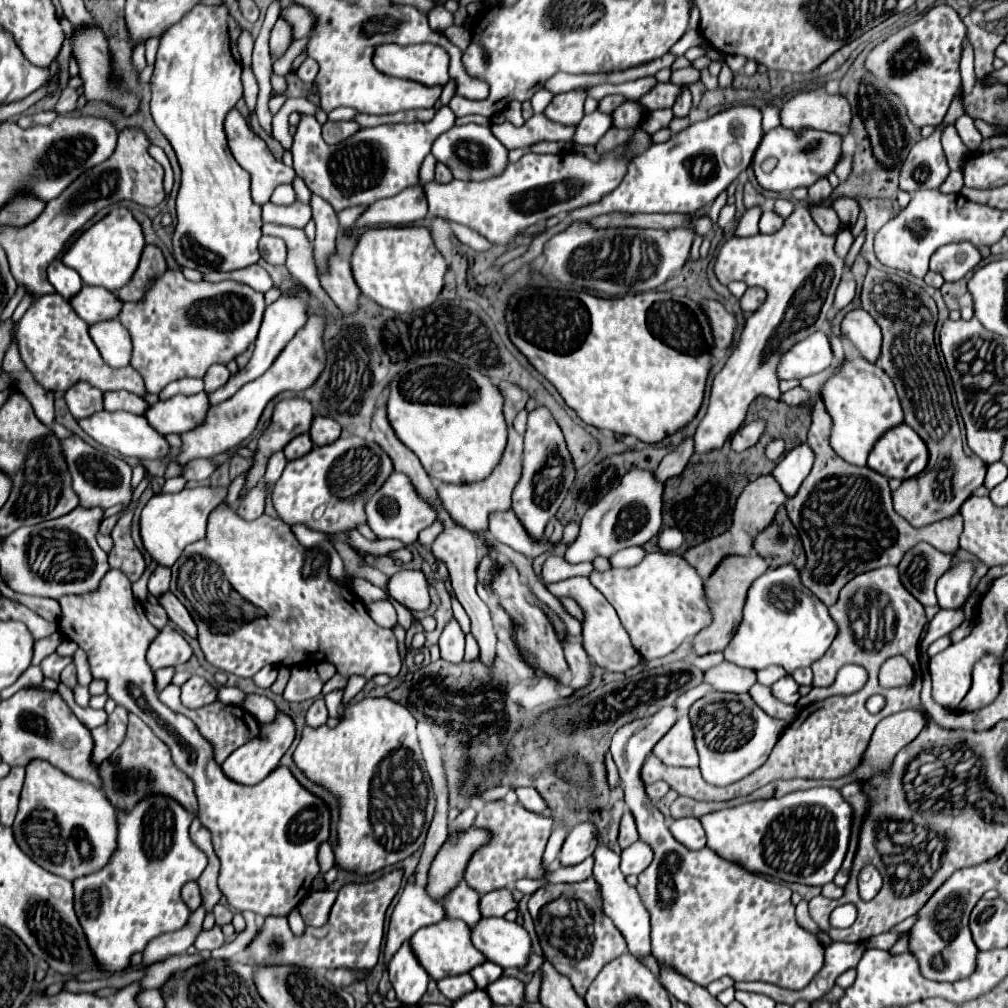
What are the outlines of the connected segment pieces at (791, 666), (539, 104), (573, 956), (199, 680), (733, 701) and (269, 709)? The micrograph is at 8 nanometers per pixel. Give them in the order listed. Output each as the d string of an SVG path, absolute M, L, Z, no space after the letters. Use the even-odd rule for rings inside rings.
M783 564L767 570L751 584L743 608L743 620L729 646L723 650L723 656L727 662L741 668L761 670L775 664L791 674L795 668L811 666L819 660L831 646L835 634L837 624L831 620L827 606L803 588L793 564Z
M541 88L541 90L531 98L533 112L543 112L543 110L545 110L545 106L551 102L551 98L553 98L553 94L551 94L551 92L547 92L545 88Z
M593 878L581 884L551 884L537 890L529 900L529 912L535 922L535 932L545 958L557 968L559 974L571 980L575 992L581 998L601 968L627 950L621 932L617 932L615 924L605 914L601 914L601 894ZM561 900L569 902L571 906L571 910L565 914L553 910L553 904Z
M193 676L181 686L181 702L187 708L207 706L217 700L217 686L207 682L203 676Z
M709 692L691 706L689 718L701 758L701 774L705 782L713 786L733 784L765 764L769 752L779 740L779 732L787 728L783 720L765 714L749 694Z
M248 694L242 707L251 713L261 724L269 724L277 718L277 706L273 700L257 694Z

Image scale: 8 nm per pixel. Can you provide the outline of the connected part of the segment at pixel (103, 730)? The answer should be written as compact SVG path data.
M117 706L113 710L113 714L109 714L109 720L91 730L93 736L93 760L97 760L97 764L101 764L103 760L107 760L117 746L123 742L125 732L127 732L127 714L129 710L125 706Z

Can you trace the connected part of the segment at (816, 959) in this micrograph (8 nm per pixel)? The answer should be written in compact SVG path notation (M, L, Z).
M665 706L657 714L635 720L623 728L619 728L611 742L611 758L619 770L621 786L625 790L625 804L627 810L633 814L639 840L651 846L655 858L639 874L637 892L641 896L643 906L651 916L651 954L661 960L665 966L673 966L677 972L687 976L691 982L699 986L709 986L711 982L729 976L735 982L743 980L761 980L789 990L803 990L813 976L821 970L825 960L823 944L809 932L805 932L795 922L795 906L791 904L791 890L785 884L775 884L765 880L759 874L751 874L737 864L731 864L719 858L713 850L689 850L679 844L667 824L663 814L655 808L651 798L645 794L645 784L641 782L641 768L653 750L653 746L671 730L677 722L677 708Z

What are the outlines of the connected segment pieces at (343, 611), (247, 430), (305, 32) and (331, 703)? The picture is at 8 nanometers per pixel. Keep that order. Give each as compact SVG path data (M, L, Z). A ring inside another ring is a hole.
M227 504L213 510L207 524L207 538L189 544L181 558L173 564L171 592L189 610L199 628L199 644L209 664L251 678L263 666L295 666L295 664L319 664L323 660L333 662L337 672L345 678L363 676L371 680L377 674L398 677L401 671L397 640L393 630L377 626L365 610L365 604L349 588L335 584L325 564L325 554L319 554L313 562L313 572L305 580L301 576L303 560L309 548L303 548L291 528L279 520L263 514L255 522L245 522Z
M311 316L307 320L307 324L283 348L283 352L277 356L273 366L263 376L259 376L257 380L245 384L245 388L241 388L229 400L225 400L225 402L217 404L217 406L211 406L207 416L205 416L205 424L199 424L199 428L195 428L193 432L181 434L181 442L183 442L181 452L167 464L163 478L169 480L169 478L179 476L183 472L185 464L195 460L195 458L213 458L217 454L223 454L223 452L239 446L255 430L263 408L267 406L267 402L275 394L279 394L283 390L301 392L301 390L309 388L309 384L313 384L317 380L317 376L321 374L321 370L325 366L323 330L325 330L325 322L319 316Z
M303 6L281 8L279 18L287 20L293 26L293 30L291 30L291 38L293 40L309 36L309 32L311 32L311 12L307 8L303 8Z
M331 692L331 694L325 696L329 718L335 718L337 716L337 710L339 710L339 704L341 704L341 696L343 696L343 692Z

